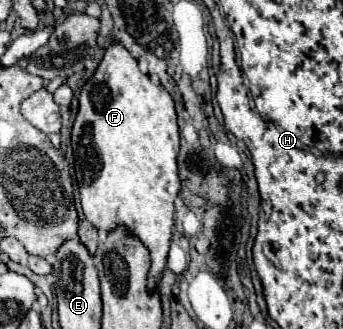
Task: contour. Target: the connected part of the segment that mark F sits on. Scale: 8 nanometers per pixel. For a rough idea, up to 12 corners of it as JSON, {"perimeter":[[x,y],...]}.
{"perimeter":[[114,41],[72,127],[82,211],[164,271],[174,101]]}

